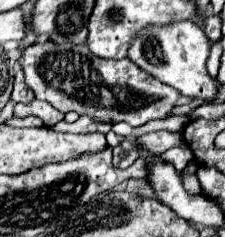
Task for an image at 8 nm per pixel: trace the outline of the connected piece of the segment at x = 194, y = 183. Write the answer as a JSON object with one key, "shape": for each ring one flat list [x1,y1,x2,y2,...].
{"shape":[[191,161,182,172,183,184,185,184,185,188,187,188,189,194,191,194,191,192,193,192,193,194,203,194,203,192,205,192,197,179,197,169,198,166,195,161]]}

